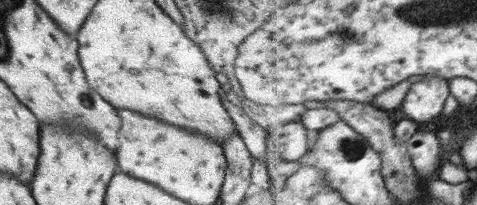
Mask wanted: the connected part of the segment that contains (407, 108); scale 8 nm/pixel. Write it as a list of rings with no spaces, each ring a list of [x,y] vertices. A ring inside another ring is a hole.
[[[424,76],[422,80],[410,86],[399,108],[410,120],[430,122],[442,114],[448,96],[450,96],[449,79],[442,76]]]

